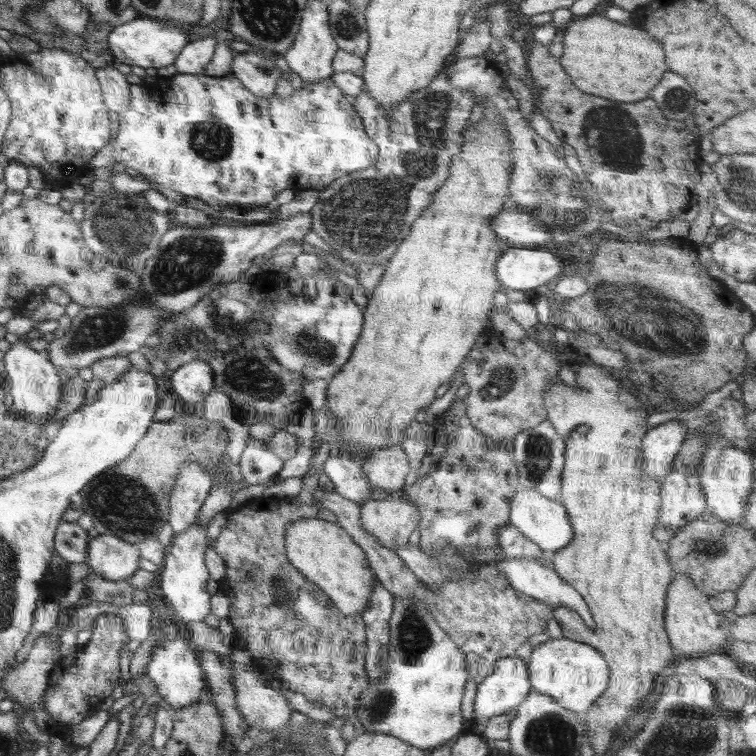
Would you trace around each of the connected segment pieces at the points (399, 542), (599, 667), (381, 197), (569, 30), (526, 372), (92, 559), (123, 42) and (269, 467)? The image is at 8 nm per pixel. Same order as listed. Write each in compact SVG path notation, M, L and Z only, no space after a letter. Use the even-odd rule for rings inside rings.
M396 494L361 505L361 528L390 551L408 546L409 537L420 520L417 508L410 502L400 500Z
M568 638L550 639L536 646L528 660L528 670L531 690L547 694L577 713L587 711L608 688L609 668L600 651Z
M443 70L427 88L414 92L410 98L394 106L389 118L384 108L370 101L363 90L353 107L363 120L366 134L377 145L379 154L372 166L332 181L321 191L321 197L309 212L312 215L311 230L322 239L324 252L335 257L340 265L358 268L364 263L382 263L386 266L400 243L410 234L416 218L432 204L434 193L446 182L452 158L461 152L464 145L462 134L475 104L476 98L471 91L454 89Z
M600 15L575 18L565 29L564 54L560 58L574 87L586 94L618 102L638 102L660 82L666 72L665 51L660 42L634 25L613 22Z
M488 326L460 365L462 382L470 388L466 396L466 414L472 426L492 442L492 450L498 448L500 442L512 440L516 434L547 420L544 390L563 381L558 374L560 364L552 358L554 352L544 350L550 348L538 344L530 336L510 340Z
M104 534L96 538L90 538L85 562L94 575L103 576L106 580L121 581L131 578L140 569L139 559L136 545L122 541L118 536Z
M136 18L132 22L114 27L107 42L117 63L141 66L143 69L160 69L173 64L190 40L183 29L166 26L164 22L156 22L154 19Z
M248 437L245 449L241 452L238 466L243 480L250 485L264 484L282 470L284 461L270 450L268 443Z

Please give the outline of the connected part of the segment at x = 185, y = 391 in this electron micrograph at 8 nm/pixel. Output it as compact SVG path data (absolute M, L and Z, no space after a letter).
M190 358L190 363L178 367L169 376L173 386L172 392L177 398L190 402L190 404L198 404L205 400L206 395L214 386L210 366L198 359Z

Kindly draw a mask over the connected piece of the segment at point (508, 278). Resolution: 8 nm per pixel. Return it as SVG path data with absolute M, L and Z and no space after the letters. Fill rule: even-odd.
M505 246L494 265L494 274L504 289L528 293L556 282L563 271L562 258L542 246Z

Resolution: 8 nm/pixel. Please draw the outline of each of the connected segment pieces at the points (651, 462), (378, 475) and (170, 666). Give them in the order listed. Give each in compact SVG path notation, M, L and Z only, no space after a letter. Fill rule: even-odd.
M671 420L648 428L642 439L642 472L652 478L670 474L672 463L687 437L687 427L682 422Z
M392 444L372 452L372 458L364 462L362 473L368 477L374 488L392 490L402 489L405 478L410 472L408 455L400 444Z
M176 637L172 642L168 641L164 645L155 647L150 662L146 665L145 673L155 682L164 703L168 702L171 713L184 706L192 706L207 697L208 688L204 681L204 669L198 660L197 652L189 648L184 638Z

